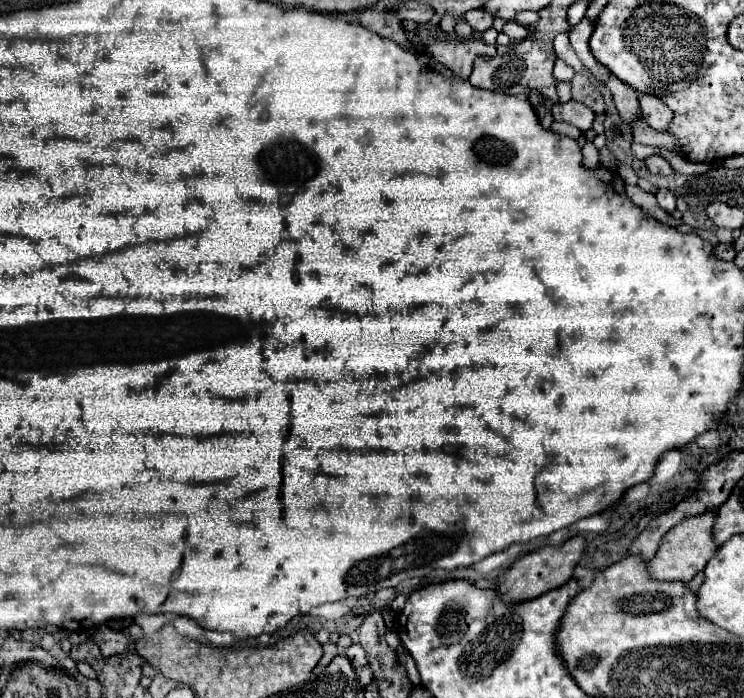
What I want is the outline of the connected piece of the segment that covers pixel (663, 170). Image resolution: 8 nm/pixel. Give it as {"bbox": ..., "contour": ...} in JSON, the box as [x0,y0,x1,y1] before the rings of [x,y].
{"bbox":[646,157,674,177],"contour":[[[648,157],[648,159],[646,159],[646,167],[648,167],[652,173],[664,175],[664,177],[674,173],[672,167],[670,167],[670,163],[668,163],[664,157]]]}

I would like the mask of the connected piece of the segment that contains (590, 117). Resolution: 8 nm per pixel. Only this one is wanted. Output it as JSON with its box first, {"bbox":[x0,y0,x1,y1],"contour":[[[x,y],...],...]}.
{"bbox":[552,101,594,131],"contour":[[[568,101],[568,103],[554,103],[552,105],[552,115],[556,121],[568,121],[576,125],[580,131],[588,131],[594,121],[594,111],[578,101]]]}

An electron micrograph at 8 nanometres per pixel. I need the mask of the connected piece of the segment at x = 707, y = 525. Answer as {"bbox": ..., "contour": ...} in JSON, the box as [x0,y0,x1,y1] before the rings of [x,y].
{"bbox":[648,511,716,583],"contour":[[[706,511],[704,515],[696,515],[696,517],[688,517],[682,523],[678,523],[676,527],[672,527],[656,555],[652,557],[652,561],[648,563],[648,575],[656,581],[682,581],[688,583],[698,571],[702,571],[706,567],[706,563],[712,559],[712,555],[716,553],[716,545],[712,543],[712,523],[714,523],[714,513]]]}

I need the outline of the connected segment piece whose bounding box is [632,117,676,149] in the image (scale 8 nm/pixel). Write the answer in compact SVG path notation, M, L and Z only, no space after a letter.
M644 117L632 121L632 131L634 131L634 141L636 143L676 149L676 137L672 137L668 133L662 133L662 131L652 131L652 127L648 127L648 123L644 123Z

